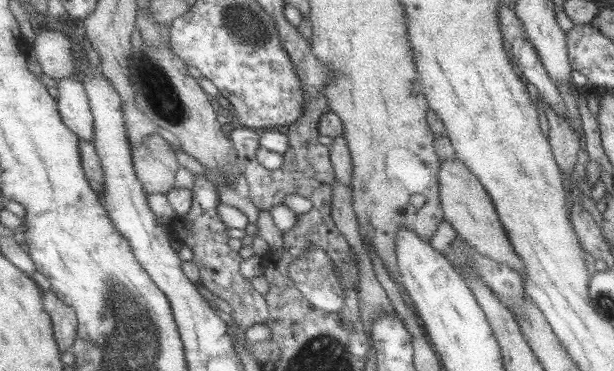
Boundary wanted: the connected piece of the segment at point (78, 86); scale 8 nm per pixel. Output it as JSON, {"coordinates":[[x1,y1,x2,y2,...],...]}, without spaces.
{"coordinates":[[69,77,59,78,56,83,60,114,63,115,64,122,81,139,94,142,97,137,95,116,85,84]]}

